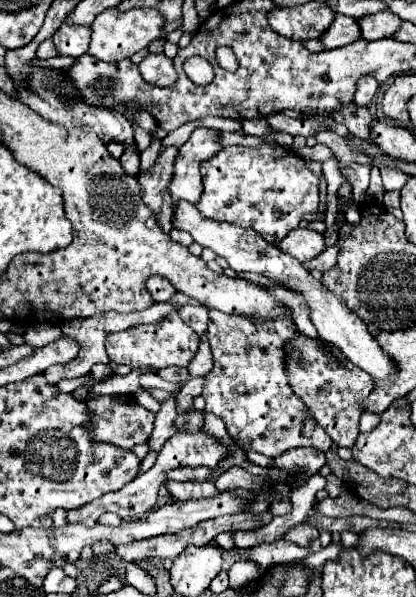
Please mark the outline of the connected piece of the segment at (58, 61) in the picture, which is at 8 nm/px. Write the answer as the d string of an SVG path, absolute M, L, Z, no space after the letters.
M56 56L50 60L34 60L32 64L38 68L66 68L68 64L72 64L74 58L64 58L64 56Z

